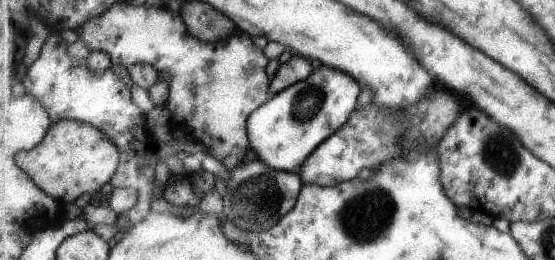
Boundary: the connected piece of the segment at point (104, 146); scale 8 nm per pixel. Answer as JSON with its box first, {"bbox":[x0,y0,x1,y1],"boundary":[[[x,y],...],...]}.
{"bbox":[17,120,121,205],"boundary":[[[79,120],[53,122],[44,142],[32,150],[17,154],[17,163],[35,183],[64,205],[75,203],[85,193],[97,193],[111,183],[121,165],[121,151],[101,128]]]}

